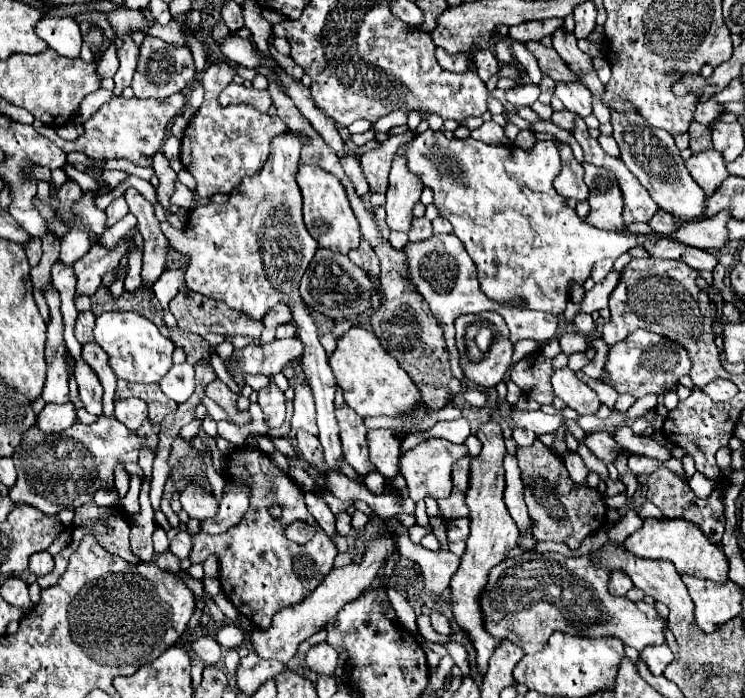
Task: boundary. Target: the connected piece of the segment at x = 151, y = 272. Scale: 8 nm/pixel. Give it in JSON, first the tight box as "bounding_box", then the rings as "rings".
{"bounding_box":[125,188,169,284],"rings":[[[135,188],[125,190],[125,200],[129,204],[129,212],[137,216],[139,230],[143,234],[145,246],[143,246],[143,282],[155,284],[157,278],[165,270],[165,258],[169,254],[167,238],[163,236],[159,228],[159,220],[153,214],[153,204],[149,204]]]}

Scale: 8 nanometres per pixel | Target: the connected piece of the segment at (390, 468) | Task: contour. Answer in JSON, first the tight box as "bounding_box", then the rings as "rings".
{"bounding_box":[369,430,401,480],"rings":[[[369,430],[369,458],[375,464],[375,468],[385,476],[385,480],[391,480],[399,472],[399,448],[401,442],[393,436],[391,430]]]}

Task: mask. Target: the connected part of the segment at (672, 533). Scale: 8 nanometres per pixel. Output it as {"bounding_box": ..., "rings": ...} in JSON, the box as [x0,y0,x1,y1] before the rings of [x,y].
{"bounding_box":[623,518,729,582],"rings":[[[645,518],[643,526],[637,532],[633,532],[629,538],[625,538],[623,546],[639,558],[669,560],[675,564],[679,574],[707,578],[713,582],[727,580],[729,564],[727,564],[727,558],[725,558],[721,546],[711,544],[695,524],[691,524],[683,518]]]}

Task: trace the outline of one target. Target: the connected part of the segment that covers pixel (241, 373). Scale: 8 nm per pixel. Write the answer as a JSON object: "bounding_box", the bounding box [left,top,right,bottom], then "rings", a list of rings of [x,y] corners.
{"bounding_box":[225,336,303,386],"rings":[[[295,336],[289,340],[273,340],[269,344],[249,344],[243,350],[233,350],[225,366],[231,378],[239,386],[243,386],[245,374],[265,374],[271,378],[279,374],[287,362],[299,358],[301,354],[303,344]]]}

